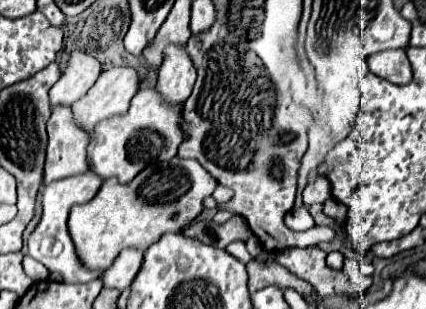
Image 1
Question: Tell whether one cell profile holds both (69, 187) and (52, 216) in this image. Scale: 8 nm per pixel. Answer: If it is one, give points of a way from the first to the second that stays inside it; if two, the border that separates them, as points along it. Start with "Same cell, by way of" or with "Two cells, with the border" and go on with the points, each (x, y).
Same cell, by way of (60, 203)

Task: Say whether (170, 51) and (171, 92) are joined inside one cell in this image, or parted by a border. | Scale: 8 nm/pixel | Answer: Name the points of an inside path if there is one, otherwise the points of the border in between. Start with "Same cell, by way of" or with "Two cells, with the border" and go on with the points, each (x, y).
Same cell, by way of (170, 71)

